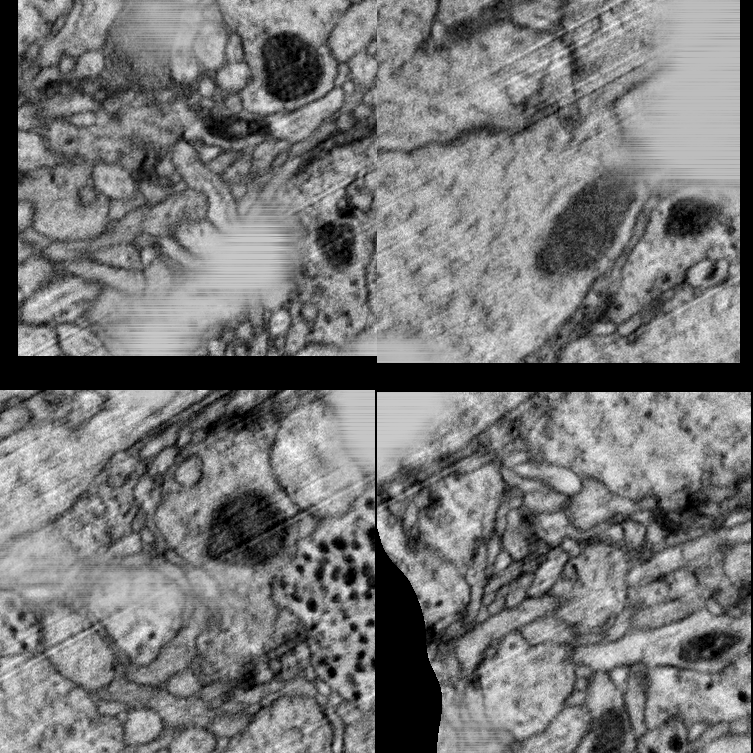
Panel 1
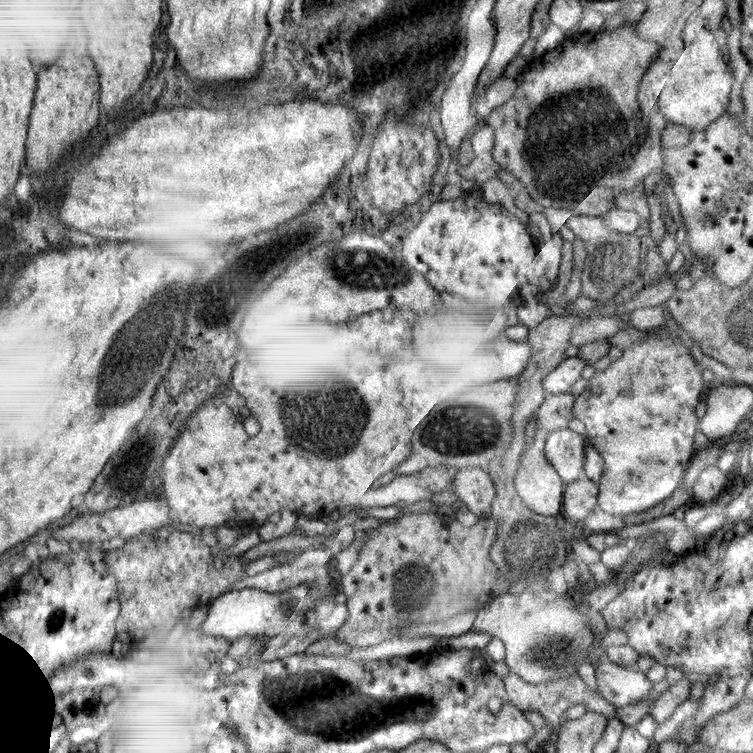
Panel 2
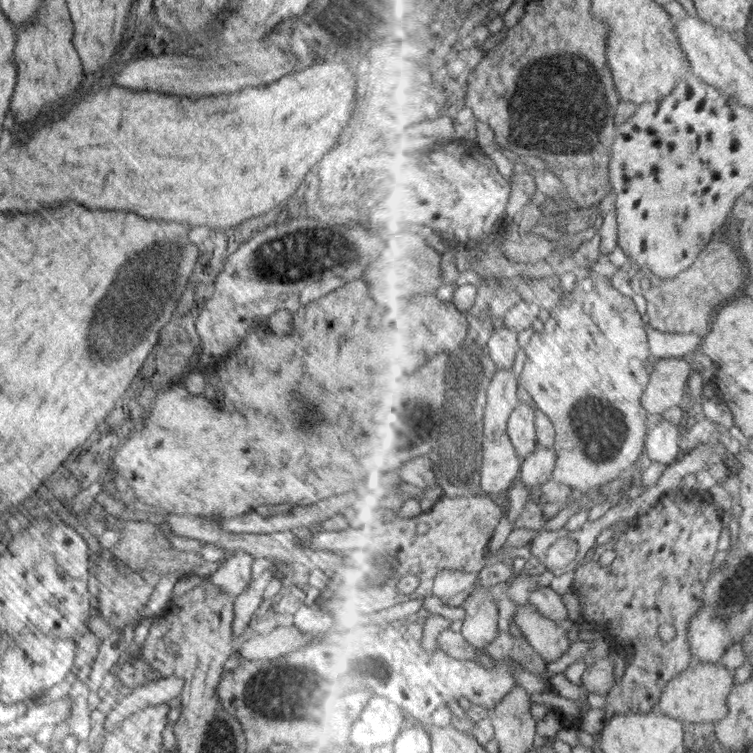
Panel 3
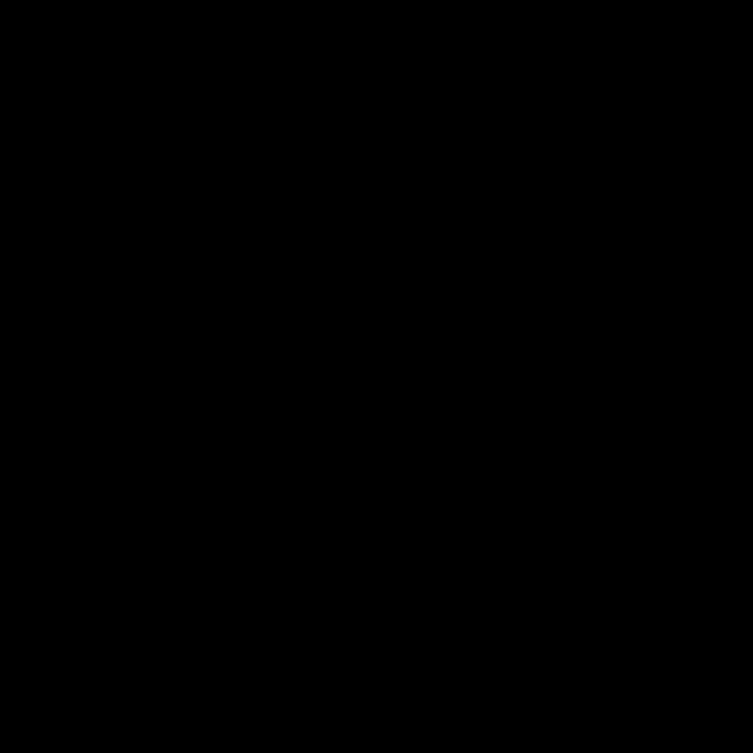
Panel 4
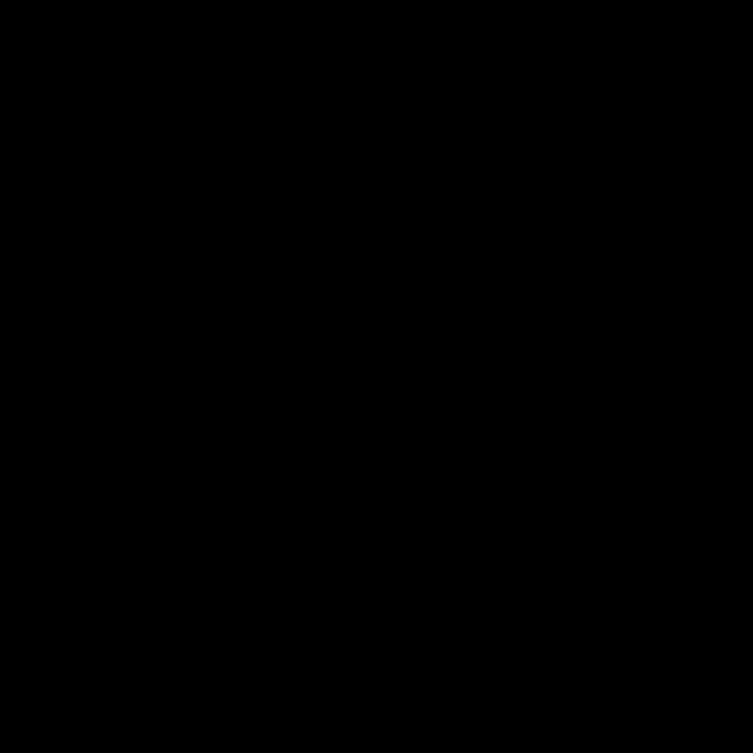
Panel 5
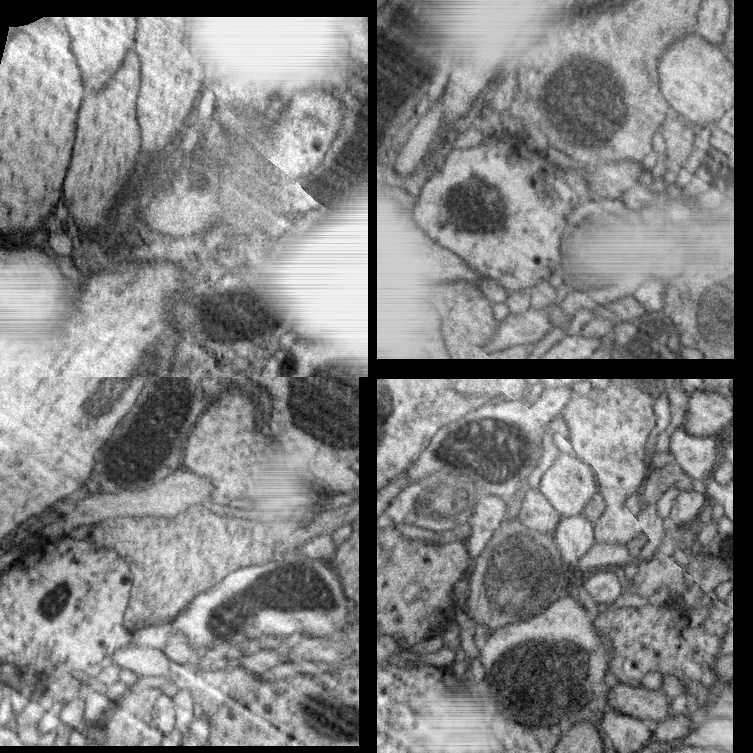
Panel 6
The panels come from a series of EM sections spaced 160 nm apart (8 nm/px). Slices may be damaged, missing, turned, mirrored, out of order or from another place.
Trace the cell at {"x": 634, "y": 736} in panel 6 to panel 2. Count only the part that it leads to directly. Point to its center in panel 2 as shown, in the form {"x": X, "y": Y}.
{"x": 622, "y": 685}

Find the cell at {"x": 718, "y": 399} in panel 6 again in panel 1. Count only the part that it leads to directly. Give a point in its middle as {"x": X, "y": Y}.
{"x": 363, "y": 22}

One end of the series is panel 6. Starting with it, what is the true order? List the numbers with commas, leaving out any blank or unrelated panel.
6, 2, 3, 1

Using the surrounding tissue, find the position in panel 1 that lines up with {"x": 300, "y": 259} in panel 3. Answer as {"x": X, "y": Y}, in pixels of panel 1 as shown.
{"x": 0, "y": 620}

